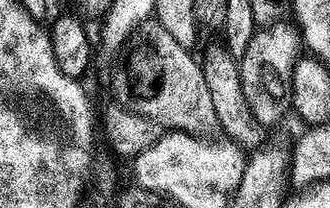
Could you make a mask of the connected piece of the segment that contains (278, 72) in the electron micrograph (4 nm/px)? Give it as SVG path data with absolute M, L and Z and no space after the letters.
M277 24L269 30L256 32L250 47L248 47L240 62L243 73L241 91L244 95L244 100L252 111L254 120L258 124L261 122L265 125L277 125L293 109L291 98L295 87L295 69L303 55L303 38L300 30L296 26L292 25L291 27L290 25L292 24Z

